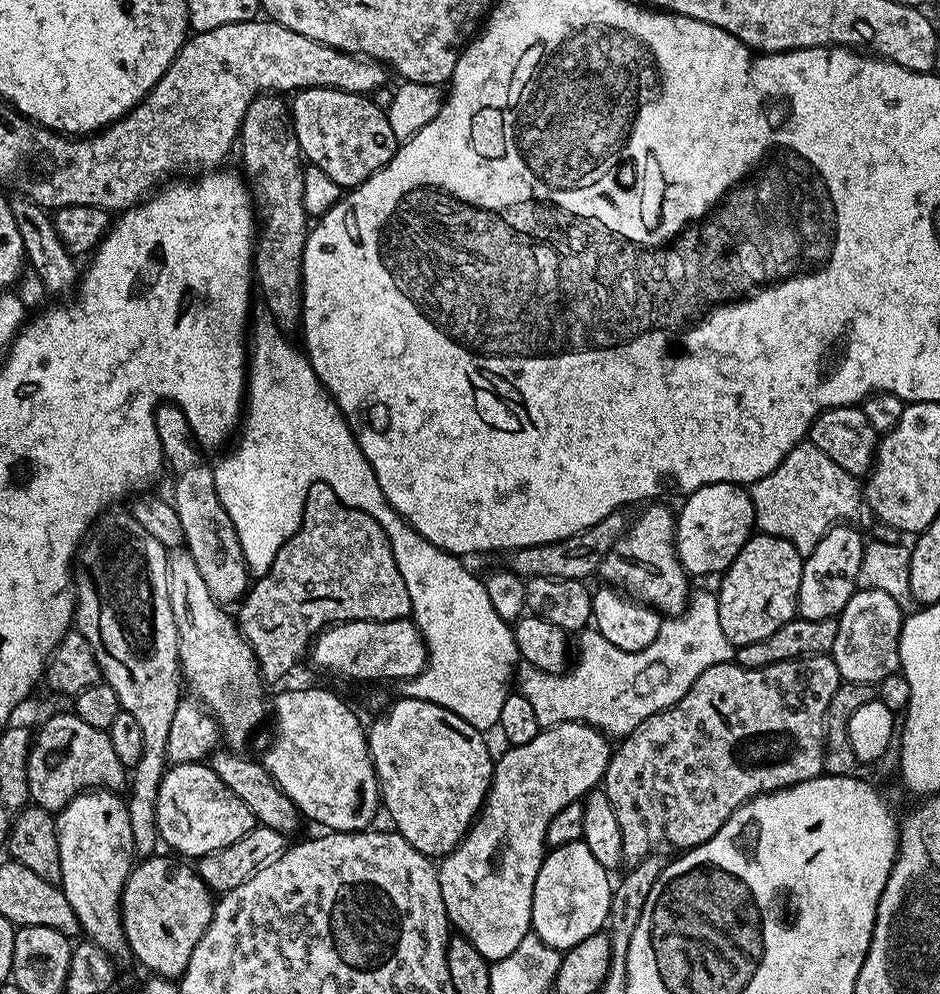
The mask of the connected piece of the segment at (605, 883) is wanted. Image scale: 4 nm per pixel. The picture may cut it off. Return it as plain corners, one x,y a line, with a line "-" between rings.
583,839
551,849
538,870
538,878
534,878
531,931
538,938
542,938
546,946
557,950
567,950
578,946
578,942
586,942
586,938
590,938
607,925
614,887
614,880
608,876
611,876
609,869
604,868
602,862
594,858
594,854
590,854
590,846
586,846

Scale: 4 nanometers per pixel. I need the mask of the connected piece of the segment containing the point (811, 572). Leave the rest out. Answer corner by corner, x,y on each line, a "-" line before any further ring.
841,522
832,527
814,546
814,550
804,557
802,582
798,586
796,610
802,620
836,620
840,612
858,591
856,579
866,545
866,537
851,523

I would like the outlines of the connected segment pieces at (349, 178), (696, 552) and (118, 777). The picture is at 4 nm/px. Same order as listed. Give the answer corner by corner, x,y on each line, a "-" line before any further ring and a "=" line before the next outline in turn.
306,88
297,91
290,100
291,130
296,135
305,161
311,167
313,164
330,183
337,184
340,190
351,190
366,182
366,178
382,170
382,166
386,166
386,162
394,158
398,147
394,130
390,130
385,109
379,106
356,108
356,100
357,97
353,93
340,92
336,88
=
707,484
691,493
676,516
676,553
689,577
723,574
754,535
756,515
749,489
739,484
=
74,711
60,712
50,717
40,729
35,729
26,766
28,798
35,807
53,814
61,812
83,792
120,790
124,776
126,769
118,762
118,754
114,754
107,731
82,722

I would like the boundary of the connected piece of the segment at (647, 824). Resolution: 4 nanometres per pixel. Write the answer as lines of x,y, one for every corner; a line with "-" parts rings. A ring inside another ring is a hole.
828,654
805,656
802,660
787,660
777,664
765,664
762,668
744,668
735,662
715,664
710,666
710,670
698,674
698,682
690,686
687,694
674,707
646,718
646,722
642,722
629,736
623,737
615,745
602,781
602,791
606,794
606,798
610,798
610,806
614,806
614,815
618,817
618,830
622,830
624,864
631,866
642,862
659,849
656,847
660,843
669,844
670,847
676,848
675,850
696,848
702,842
714,838
714,834
722,830
730,814
734,814
734,810
738,810
738,806
742,806
747,800
752,800
755,796
761,796
767,792
781,792
784,788
801,784
821,775
824,772
824,734
828,707
830,698
834,698
841,683
838,666

